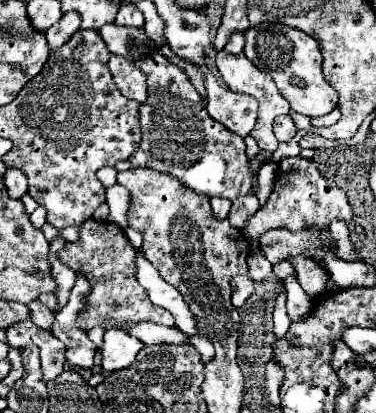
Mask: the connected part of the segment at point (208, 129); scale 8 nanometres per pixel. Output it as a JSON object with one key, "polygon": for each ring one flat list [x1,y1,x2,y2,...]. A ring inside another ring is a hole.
{"polygon":[[160,52,134,60,146,74,148,102,140,106,142,142,130,156,132,166,148,166,162,174,176,176,184,186,204,196,218,196,234,200,252,190,250,160,246,156,244,140,212,120,202,106,202,98,190,84,186,74,168,62]]}

